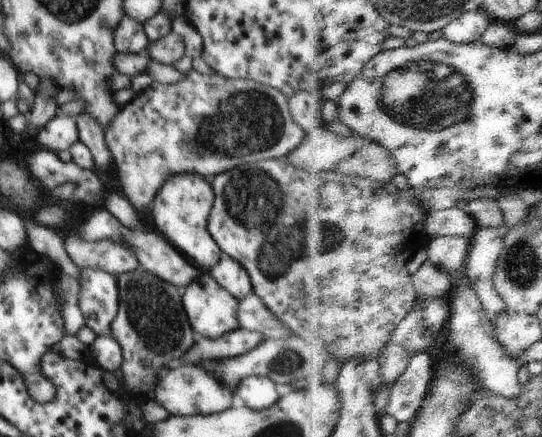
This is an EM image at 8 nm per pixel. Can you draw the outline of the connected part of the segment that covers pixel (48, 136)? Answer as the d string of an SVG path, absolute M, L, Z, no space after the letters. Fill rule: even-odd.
M56 114L33 138L40 144L40 147L55 153L68 150L80 141L76 119L64 114Z

